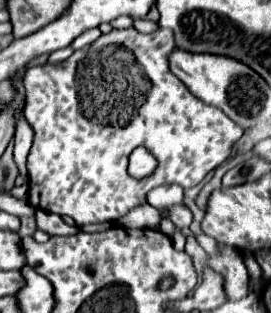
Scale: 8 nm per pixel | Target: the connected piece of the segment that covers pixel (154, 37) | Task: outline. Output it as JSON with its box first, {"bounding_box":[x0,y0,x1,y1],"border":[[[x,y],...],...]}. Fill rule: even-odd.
{"bounding_box":[24,28,244,226],"border":[[[114,28],[60,64],[46,62],[26,70],[24,118],[34,130],[34,142],[28,154],[28,202],[34,208],[70,216],[78,226],[114,222],[134,206],[142,206],[152,188],[162,184],[198,186],[208,172],[230,156],[230,148],[244,130],[222,110],[198,100],[170,72],[168,54],[172,50],[174,36],[166,28],[158,28],[152,34],[140,34],[136,28]],[[136,146],[146,146],[158,158],[158,168],[150,178],[136,180],[128,174],[128,156]]]}

